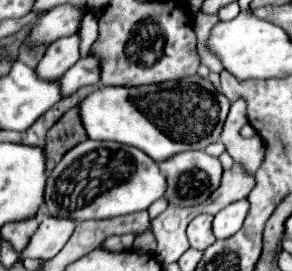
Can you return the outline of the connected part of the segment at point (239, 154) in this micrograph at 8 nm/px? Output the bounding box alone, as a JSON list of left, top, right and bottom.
[221,100,265,172]

